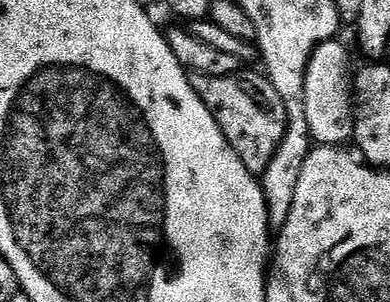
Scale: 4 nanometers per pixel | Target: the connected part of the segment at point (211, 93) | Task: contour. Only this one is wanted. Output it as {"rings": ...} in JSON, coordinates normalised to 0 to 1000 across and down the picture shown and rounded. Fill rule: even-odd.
{"rings":[[[631,245],[574,255],[513,248],[495,265],[495,281],[500,308],[523,334],[528,358],[549,371],[551,401],[615,533],[626,533],[631,556],[662,586],[687,560],[687,533],[697,533],[708,493],[728,467],[733,361],[728,334],[718,334],[718,308],[708,308],[679,245]]]}

